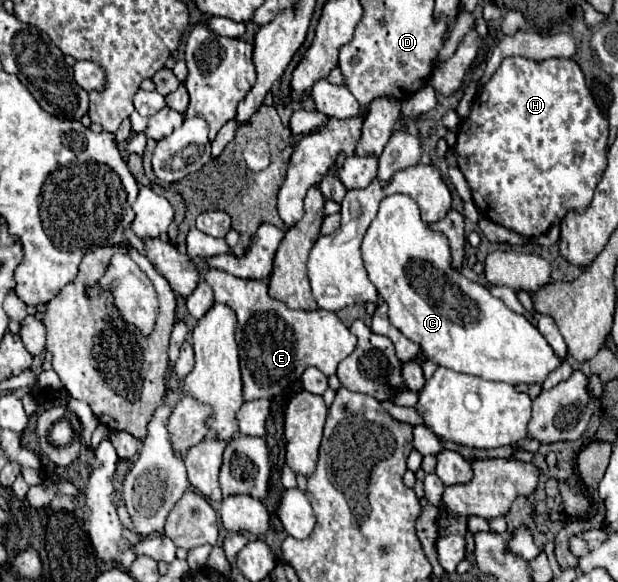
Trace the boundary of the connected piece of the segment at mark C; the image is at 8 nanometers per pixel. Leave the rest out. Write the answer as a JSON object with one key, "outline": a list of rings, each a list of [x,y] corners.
{"outline":[[[393,194],[381,202],[379,214],[365,234],[361,252],[369,280],[375,284],[379,296],[389,306],[389,320],[403,336],[419,344],[423,354],[435,364],[455,372],[473,374],[483,380],[527,386],[543,384],[545,378],[561,366],[563,360],[547,344],[537,326],[533,326],[523,314],[509,310],[499,298],[491,296],[485,286],[467,280],[459,270],[451,268],[447,238],[423,224],[419,208],[409,196]]]}

